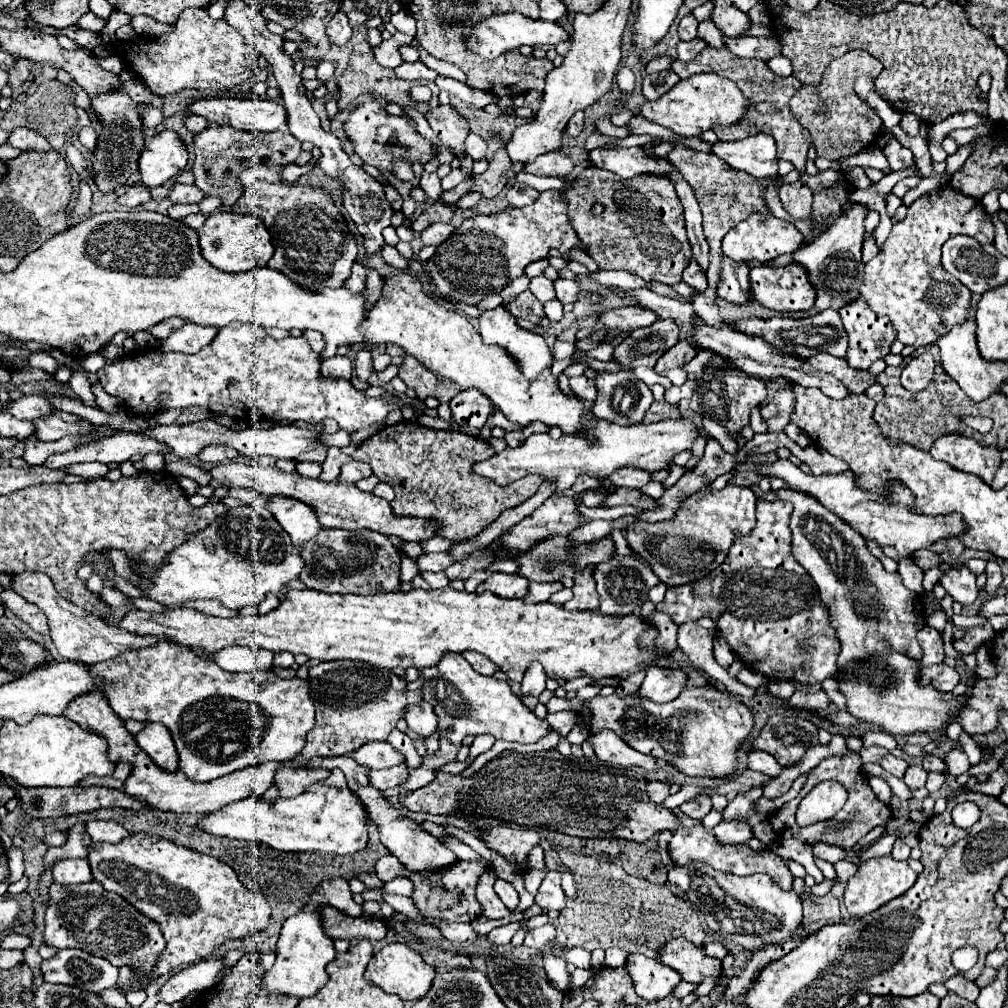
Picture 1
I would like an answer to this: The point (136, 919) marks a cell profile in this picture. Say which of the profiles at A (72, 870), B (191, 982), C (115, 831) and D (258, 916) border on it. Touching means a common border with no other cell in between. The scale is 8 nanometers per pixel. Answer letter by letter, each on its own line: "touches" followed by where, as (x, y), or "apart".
A: touches (72, 883)
B: apart
C: apart
D: touches (143, 915)

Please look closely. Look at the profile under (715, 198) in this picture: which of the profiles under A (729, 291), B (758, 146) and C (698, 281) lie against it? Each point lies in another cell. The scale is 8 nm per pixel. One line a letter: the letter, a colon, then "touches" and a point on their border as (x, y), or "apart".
A: touches (720, 279)
B: touches (741, 169)
C: touches (706, 282)

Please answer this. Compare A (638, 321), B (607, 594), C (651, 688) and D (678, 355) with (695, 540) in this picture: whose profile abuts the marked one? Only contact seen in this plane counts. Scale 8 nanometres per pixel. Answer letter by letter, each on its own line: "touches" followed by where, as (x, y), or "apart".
A: apart
B: touches (651, 567)
C: apart
D: apart

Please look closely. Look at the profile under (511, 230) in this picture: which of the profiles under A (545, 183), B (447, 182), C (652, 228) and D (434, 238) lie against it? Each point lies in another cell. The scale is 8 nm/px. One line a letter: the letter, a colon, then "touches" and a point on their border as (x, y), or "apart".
A: touches (549, 189)
B: apart
C: touches (569, 220)
D: touches (446, 239)

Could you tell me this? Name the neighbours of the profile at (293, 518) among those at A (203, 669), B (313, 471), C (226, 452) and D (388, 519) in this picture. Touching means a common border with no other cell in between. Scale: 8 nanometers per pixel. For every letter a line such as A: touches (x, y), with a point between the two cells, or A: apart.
A: apart
B: apart
C: apart
D: touches (303, 503)

